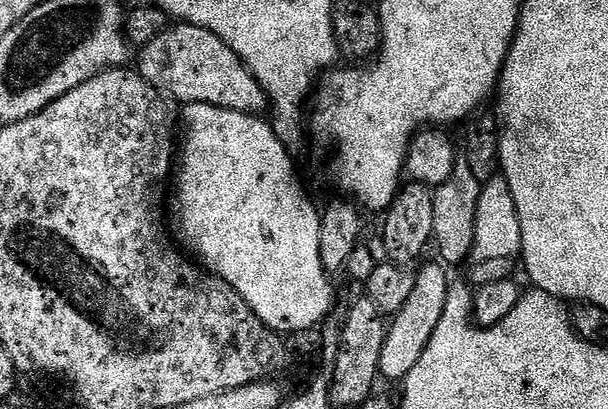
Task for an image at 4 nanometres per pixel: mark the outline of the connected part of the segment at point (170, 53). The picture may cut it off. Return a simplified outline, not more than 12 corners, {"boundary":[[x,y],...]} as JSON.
{"boundary":[[182,22],[138,71],[172,101],[259,116],[269,97],[217,34]]}

